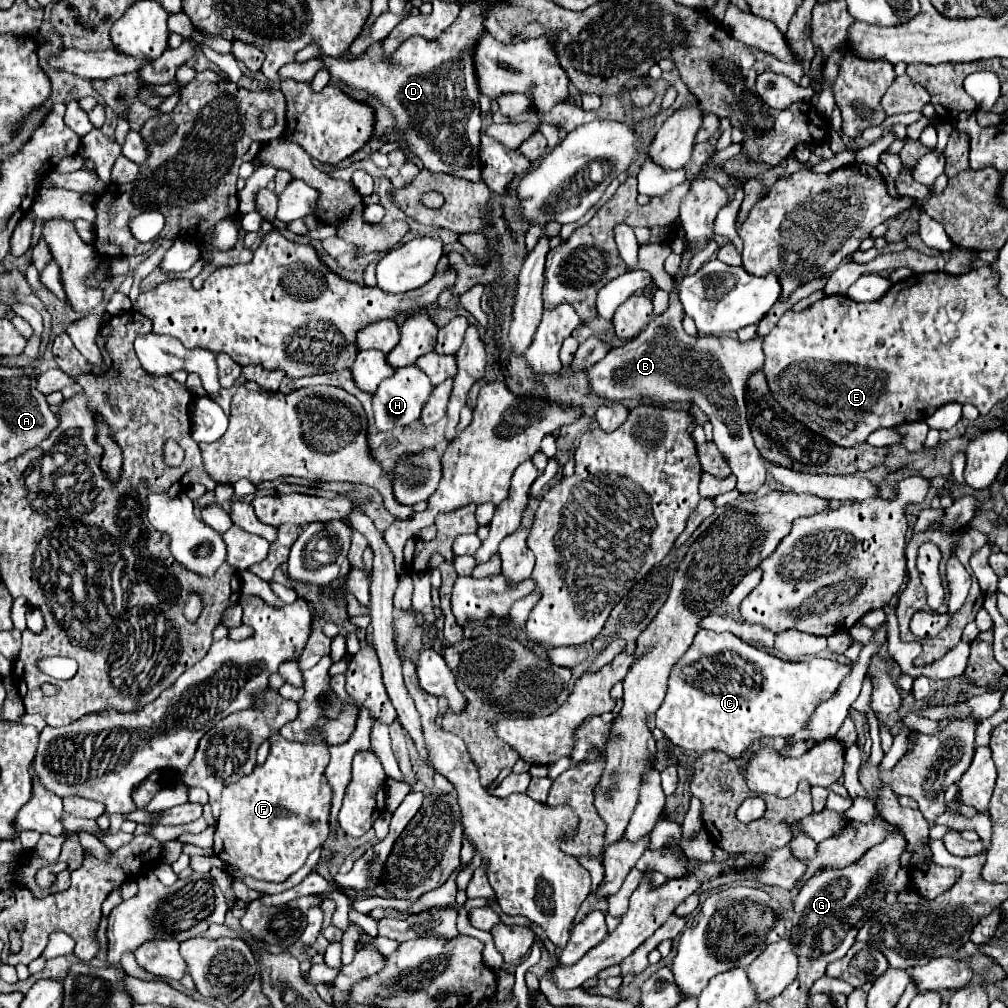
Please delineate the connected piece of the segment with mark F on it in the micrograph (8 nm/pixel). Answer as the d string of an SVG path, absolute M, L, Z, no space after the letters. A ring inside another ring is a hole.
M271 736L269 744L269 758L263 766L257 766L251 774L223 788L221 818L217 822L213 850L225 864L241 870L251 878L285 882L305 864L307 856L315 848L319 848L329 834L329 810L333 790L323 774L329 764L329 748L325 744L289 742L283 736Z

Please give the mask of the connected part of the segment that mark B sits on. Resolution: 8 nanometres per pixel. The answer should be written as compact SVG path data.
M673 290L669 308L661 316L655 316L637 338L611 350L589 368L591 388L607 400L651 396L659 402L691 402L699 406L713 424L713 442L727 456L737 478L737 490L741 494L757 492L765 482L767 468L747 426L745 390L749 376L763 368L763 338L739 342L729 336L689 336L681 326L683 314Z

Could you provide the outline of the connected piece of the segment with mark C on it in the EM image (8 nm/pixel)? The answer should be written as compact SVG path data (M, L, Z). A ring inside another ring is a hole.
M699 630L693 644L673 666L665 700L655 712L655 724L673 746L693 752L721 750L741 758L745 750L765 736L793 736L813 710L833 696L851 664L813 658L785 662L769 652L757 650L737 636Z

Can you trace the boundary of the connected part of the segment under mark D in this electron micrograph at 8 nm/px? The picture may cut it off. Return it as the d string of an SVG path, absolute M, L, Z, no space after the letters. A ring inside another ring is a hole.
M487 2L463 6L457 20L435 42L427 42L419 36L409 38L389 60L381 60L381 42L377 42L349 62L325 56L309 44L309 48L297 52L295 62L321 60L331 76L347 82L351 88L367 90L377 96L393 112L395 132L409 144L413 154L423 160L427 170L479 182L481 94L473 68L473 50L477 38L485 32L485 6Z

